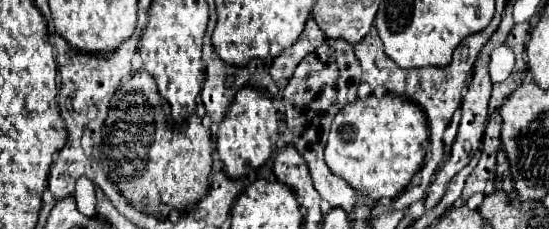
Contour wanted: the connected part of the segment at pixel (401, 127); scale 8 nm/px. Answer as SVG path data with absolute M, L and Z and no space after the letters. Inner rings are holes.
M395 94L381 98L369 96L345 106L341 114L335 116L325 148L325 164L335 176L343 178L351 188L371 200L397 198L407 188L413 174L419 172L427 148L427 118L411 100Z

